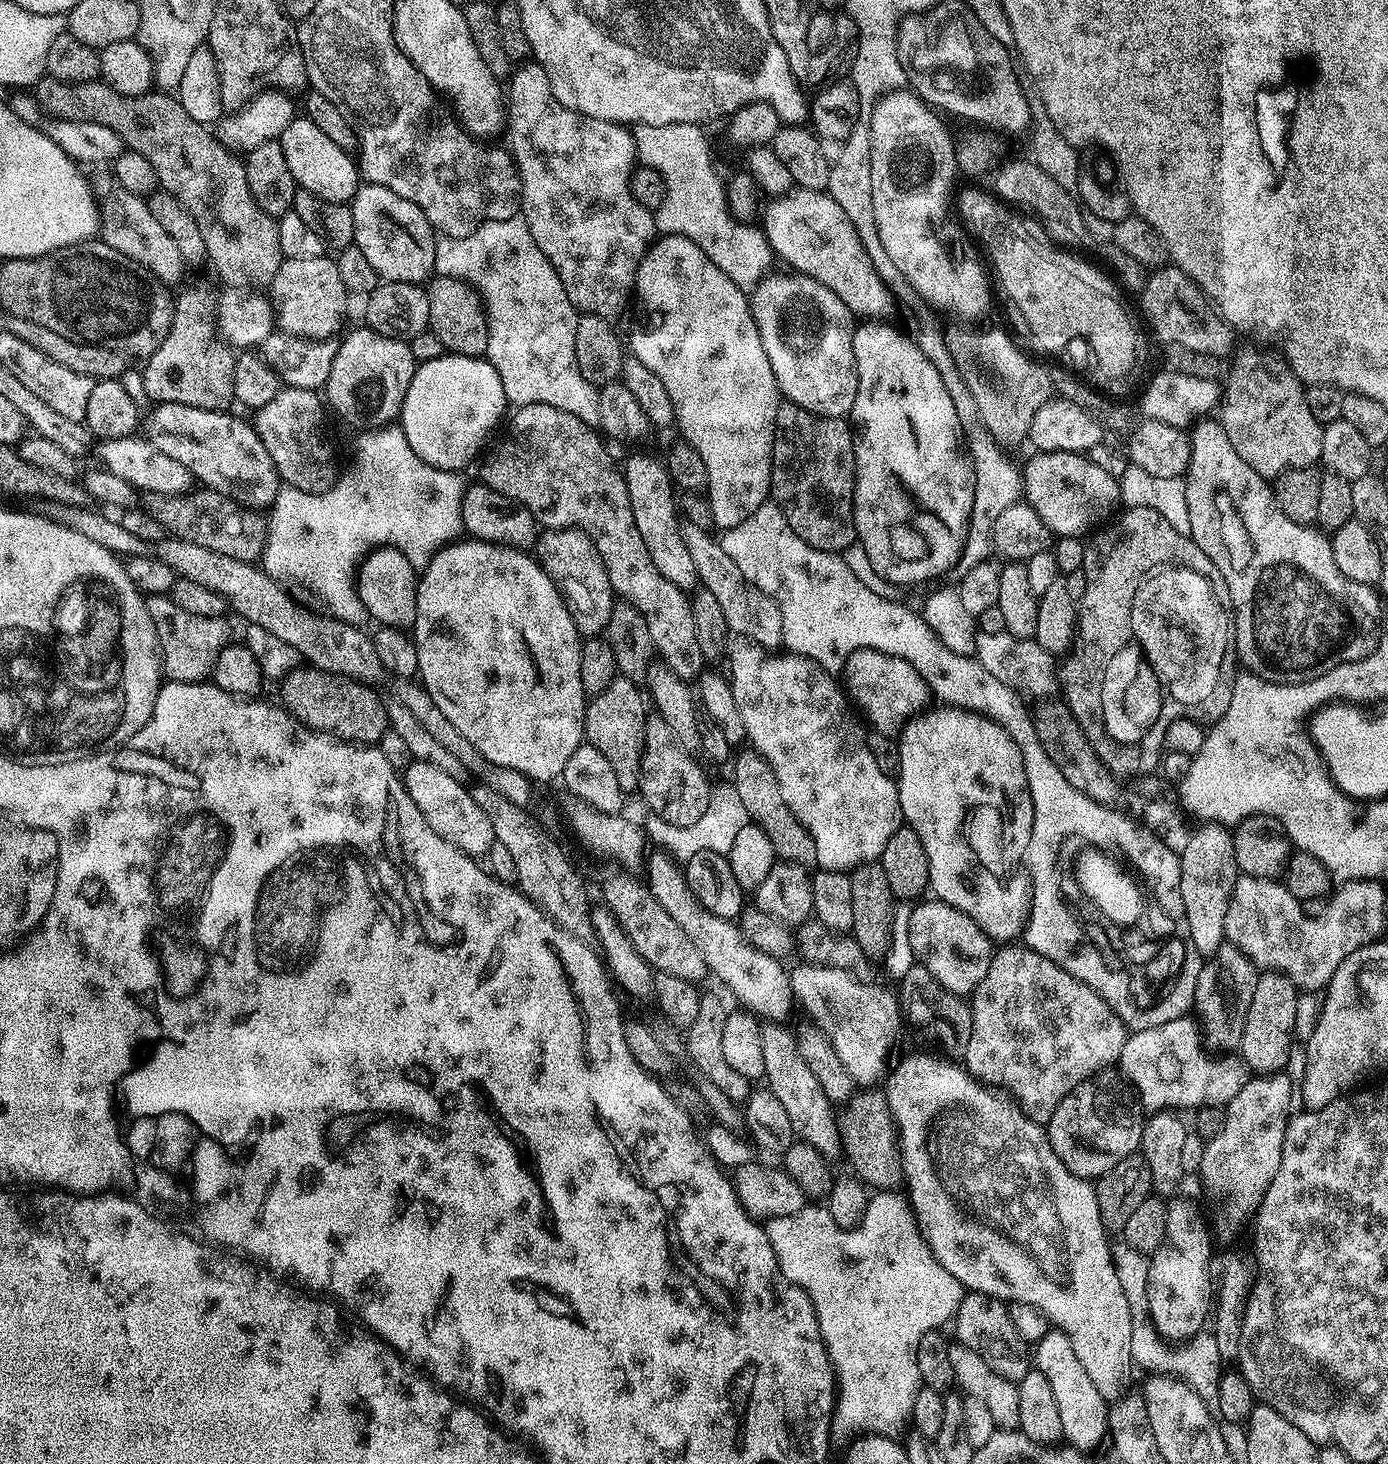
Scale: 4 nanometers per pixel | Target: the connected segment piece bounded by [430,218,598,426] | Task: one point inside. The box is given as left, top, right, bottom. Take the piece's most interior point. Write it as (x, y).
(530, 325)

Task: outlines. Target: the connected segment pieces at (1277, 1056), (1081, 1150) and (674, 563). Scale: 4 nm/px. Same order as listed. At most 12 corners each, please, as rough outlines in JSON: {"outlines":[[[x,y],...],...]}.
{"outlines":[[[1260,972],[1238,1050],[1249,1069],[1287,1069],[1301,993]],[[1119,1071],[1074,1086],[1046,1127],[1095,1181],[1139,1149],[1145,1109]],[[636,452],[622,471],[634,536],[688,590],[698,579],[679,533],[665,461]]]}

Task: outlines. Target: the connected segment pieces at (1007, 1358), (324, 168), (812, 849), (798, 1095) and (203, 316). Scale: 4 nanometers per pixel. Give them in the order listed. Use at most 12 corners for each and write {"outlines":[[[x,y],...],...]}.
{"outlines":[[[968,1292],[956,1308],[955,1339],[1007,1380],[1030,1367],[1005,1301]],[[313,120],[279,138],[303,191],[348,204],[362,183],[351,160]],[[752,748],[732,783],[777,859],[810,868],[817,846],[781,802],[776,776]],[[760,1026],[766,1087],[792,1135],[842,1152],[833,1101],[798,1054],[793,1029]],[[181,287],[143,365],[156,404],[233,407],[217,297]]]}

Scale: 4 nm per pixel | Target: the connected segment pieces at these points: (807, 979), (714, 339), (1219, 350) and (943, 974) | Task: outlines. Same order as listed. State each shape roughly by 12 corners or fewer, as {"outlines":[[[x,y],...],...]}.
{"outlines":[[[791,969],[795,1003],[853,1085],[879,1085],[897,993],[846,970]],[[690,238],[636,266],[631,355],[706,466],[711,523],[769,499],[782,403],[745,289]],[[1180,268],[1138,293],[1161,345],[1221,358],[1233,328]],[[935,898],[906,918],[923,968],[967,997],[990,970],[993,941]]]}

